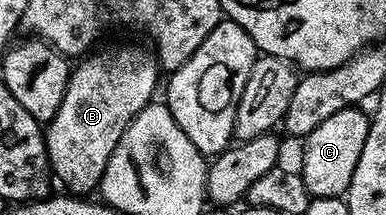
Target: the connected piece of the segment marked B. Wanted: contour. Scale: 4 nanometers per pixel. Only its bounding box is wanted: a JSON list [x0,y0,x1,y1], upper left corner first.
[43,45,159,195]

